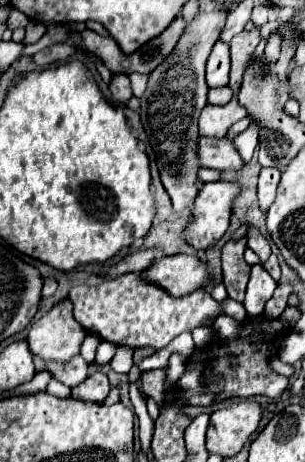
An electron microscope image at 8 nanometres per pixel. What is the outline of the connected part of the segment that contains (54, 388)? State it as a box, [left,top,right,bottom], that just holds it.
[46,379,71,398]

